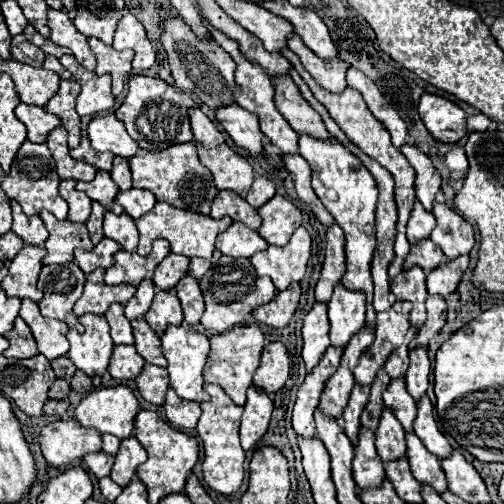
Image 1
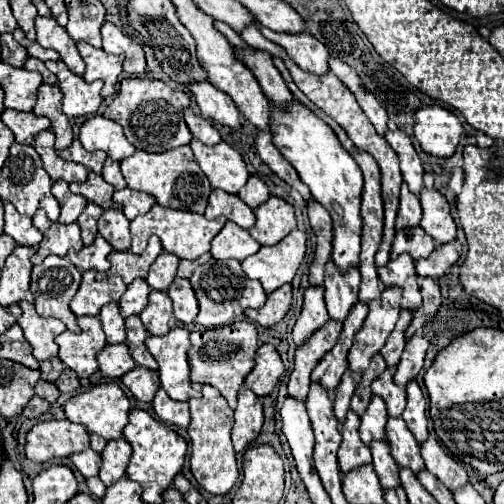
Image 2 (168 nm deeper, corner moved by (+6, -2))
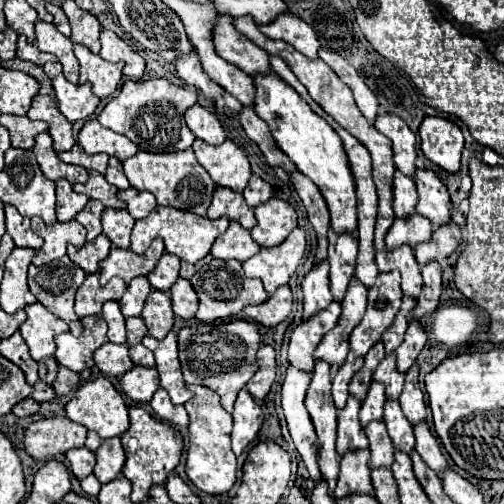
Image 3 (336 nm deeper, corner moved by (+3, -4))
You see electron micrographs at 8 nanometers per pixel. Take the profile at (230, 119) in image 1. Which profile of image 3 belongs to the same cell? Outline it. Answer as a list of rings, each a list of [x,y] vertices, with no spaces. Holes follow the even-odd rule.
[[[189,52],[189,54],[183,54],[175,60],[175,68],[177,68],[177,74],[187,82],[187,84],[195,84],[205,96],[209,98],[219,98],[223,94],[223,88],[219,84],[215,84],[201,68],[201,62],[199,62],[199,56],[197,52]]]

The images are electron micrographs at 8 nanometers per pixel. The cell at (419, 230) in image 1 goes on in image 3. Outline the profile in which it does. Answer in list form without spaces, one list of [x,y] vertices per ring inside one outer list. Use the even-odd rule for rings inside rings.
[[[395,170],[393,174],[393,212],[395,216],[403,218],[415,212],[417,204],[417,190],[415,182],[409,176],[403,176],[403,172]]]

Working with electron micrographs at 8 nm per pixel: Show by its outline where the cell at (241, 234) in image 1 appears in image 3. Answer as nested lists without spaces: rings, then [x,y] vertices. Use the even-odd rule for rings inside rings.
[[[231,222],[227,232],[221,234],[215,242],[213,242],[213,248],[211,248],[211,254],[215,258],[221,258],[221,260],[241,260],[245,262],[247,258],[251,258],[255,252],[259,252],[259,244],[251,238],[249,230],[245,230],[243,226],[239,226],[237,222]]]

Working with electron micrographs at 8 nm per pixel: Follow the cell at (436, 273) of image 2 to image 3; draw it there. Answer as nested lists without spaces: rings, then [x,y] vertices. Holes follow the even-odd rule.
[[[449,222],[445,226],[439,226],[433,230],[431,240],[417,244],[415,250],[415,258],[419,264],[427,264],[429,260],[437,260],[443,262],[445,258],[449,258],[457,246],[461,242],[461,230],[455,222]]]

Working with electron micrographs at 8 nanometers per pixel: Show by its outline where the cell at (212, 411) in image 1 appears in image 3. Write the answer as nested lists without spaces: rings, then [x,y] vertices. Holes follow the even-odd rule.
[[[197,386],[195,396],[185,404],[185,410],[189,412],[189,448],[187,448],[187,464],[185,472],[187,478],[203,492],[207,494],[223,494],[229,492],[235,484],[235,466],[237,458],[231,450],[231,424],[233,418],[229,412],[225,412],[219,404],[219,394]]]

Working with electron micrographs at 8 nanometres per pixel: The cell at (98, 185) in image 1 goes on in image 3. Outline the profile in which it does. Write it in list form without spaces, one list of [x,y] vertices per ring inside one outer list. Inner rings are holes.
[[[89,172],[89,180],[85,184],[73,184],[73,190],[75,192],[83,192],[89,198],[101,200],[105,208],[123,208],[123,204],[119,204],[119,198],[117,198],[117,188],[111,186],[97,172]]]

